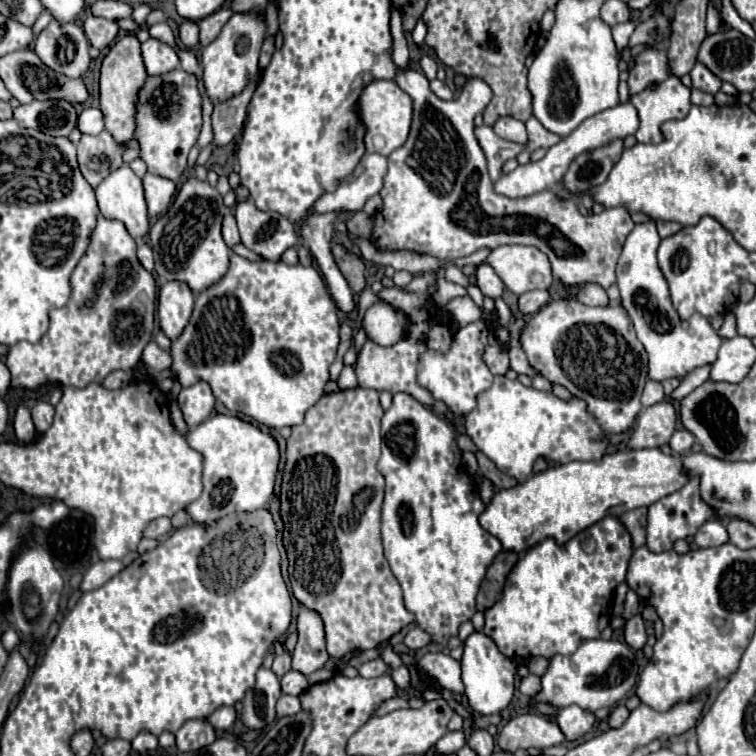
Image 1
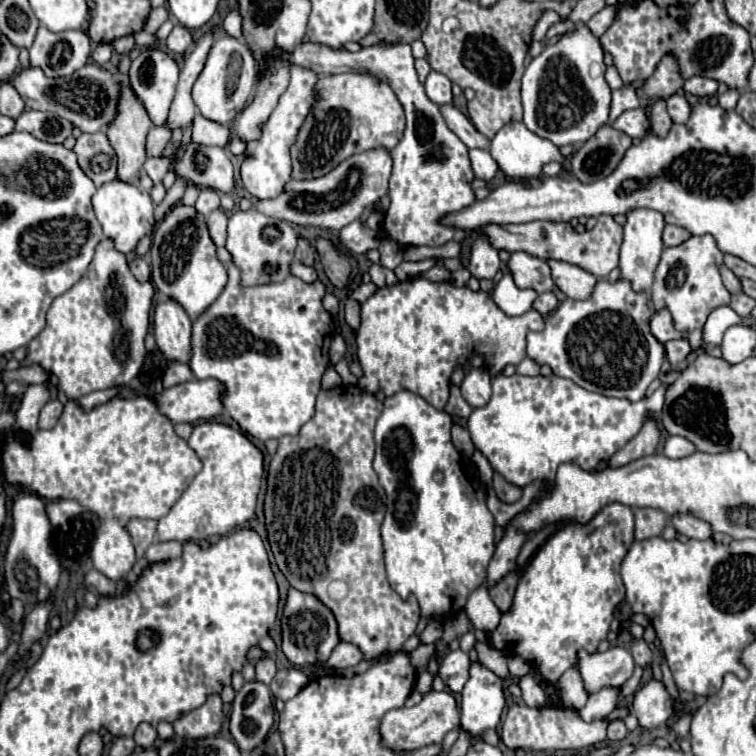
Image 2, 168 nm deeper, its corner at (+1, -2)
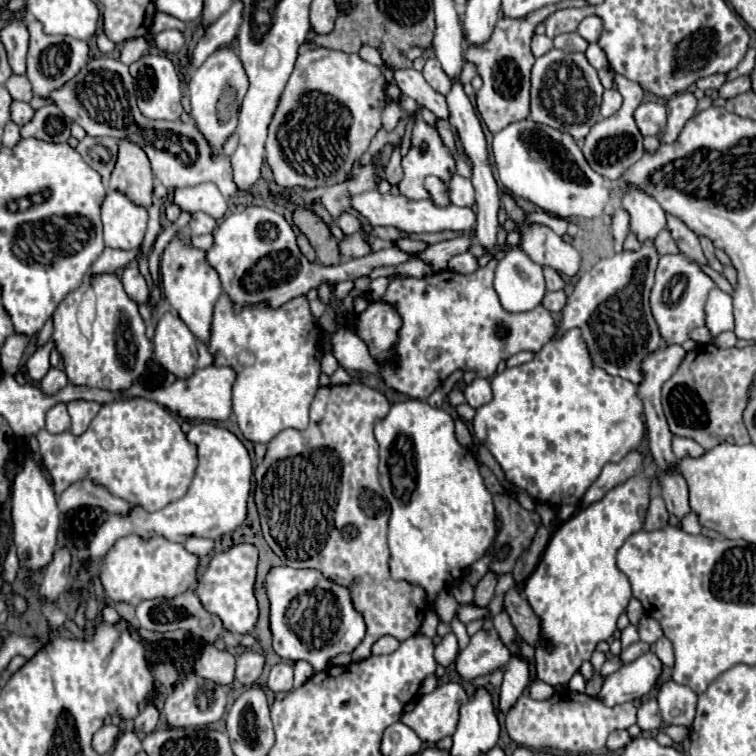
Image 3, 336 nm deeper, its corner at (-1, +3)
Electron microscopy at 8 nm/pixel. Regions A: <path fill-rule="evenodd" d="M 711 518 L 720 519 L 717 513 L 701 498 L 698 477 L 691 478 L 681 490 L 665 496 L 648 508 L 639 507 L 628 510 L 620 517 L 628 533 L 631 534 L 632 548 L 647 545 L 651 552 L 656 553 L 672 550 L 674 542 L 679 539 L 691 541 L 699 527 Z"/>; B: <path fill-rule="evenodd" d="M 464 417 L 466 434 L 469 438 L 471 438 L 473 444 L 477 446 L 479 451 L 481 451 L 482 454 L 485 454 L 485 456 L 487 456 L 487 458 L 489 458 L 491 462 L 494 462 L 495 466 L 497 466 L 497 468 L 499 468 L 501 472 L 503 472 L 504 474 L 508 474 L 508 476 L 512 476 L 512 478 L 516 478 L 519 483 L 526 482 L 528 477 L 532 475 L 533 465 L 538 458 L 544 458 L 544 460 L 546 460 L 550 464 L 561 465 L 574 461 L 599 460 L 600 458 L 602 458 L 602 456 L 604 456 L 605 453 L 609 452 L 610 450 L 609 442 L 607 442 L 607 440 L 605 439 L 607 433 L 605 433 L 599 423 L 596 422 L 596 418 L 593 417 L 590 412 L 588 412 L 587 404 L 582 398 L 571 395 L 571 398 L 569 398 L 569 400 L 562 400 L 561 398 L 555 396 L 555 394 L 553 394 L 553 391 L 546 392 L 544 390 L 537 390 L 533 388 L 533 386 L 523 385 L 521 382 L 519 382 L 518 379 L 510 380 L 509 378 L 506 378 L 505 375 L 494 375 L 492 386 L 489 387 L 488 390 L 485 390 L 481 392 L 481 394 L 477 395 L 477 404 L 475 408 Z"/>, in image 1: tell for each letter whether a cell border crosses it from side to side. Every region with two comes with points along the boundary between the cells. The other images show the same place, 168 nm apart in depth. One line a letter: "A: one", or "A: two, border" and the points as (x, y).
A: two, border (647, 508), (645, 523), (646, 544)
B: one

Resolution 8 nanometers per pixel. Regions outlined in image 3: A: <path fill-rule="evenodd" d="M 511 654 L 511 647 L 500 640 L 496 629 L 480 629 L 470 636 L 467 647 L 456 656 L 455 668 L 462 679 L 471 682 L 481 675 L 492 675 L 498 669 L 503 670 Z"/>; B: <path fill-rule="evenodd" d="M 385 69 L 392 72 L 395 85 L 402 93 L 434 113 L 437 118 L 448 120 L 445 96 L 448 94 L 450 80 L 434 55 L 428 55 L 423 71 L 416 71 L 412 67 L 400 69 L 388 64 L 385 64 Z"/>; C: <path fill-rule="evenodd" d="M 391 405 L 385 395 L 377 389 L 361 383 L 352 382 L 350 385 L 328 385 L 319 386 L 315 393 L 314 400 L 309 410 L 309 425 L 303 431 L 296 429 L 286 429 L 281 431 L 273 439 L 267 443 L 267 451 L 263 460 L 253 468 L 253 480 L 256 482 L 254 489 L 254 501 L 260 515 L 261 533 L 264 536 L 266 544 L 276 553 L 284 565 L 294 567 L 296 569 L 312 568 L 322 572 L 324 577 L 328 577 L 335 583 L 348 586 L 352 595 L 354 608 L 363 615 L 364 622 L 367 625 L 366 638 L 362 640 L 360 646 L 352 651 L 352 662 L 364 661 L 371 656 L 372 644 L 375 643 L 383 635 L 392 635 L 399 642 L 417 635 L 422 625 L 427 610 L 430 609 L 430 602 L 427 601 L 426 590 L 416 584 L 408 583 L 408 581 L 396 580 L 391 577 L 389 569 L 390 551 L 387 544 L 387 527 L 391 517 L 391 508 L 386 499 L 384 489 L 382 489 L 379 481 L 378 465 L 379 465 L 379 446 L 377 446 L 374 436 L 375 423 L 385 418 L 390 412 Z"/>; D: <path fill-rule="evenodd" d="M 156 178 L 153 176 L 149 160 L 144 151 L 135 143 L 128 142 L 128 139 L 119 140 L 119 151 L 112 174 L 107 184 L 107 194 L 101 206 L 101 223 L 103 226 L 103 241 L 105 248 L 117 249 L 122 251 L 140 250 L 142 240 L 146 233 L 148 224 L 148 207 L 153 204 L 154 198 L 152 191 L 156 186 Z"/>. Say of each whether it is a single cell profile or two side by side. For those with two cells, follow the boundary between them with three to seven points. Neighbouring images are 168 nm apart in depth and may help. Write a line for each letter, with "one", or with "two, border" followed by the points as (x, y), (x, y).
A: one
B: two, border (421, 71), (421, 75), (426, 82), (444, 96)
C: one
D: two, border (108, 189), (117, 190), (125, 194), (134, 203), (143, 206), (147, 210)

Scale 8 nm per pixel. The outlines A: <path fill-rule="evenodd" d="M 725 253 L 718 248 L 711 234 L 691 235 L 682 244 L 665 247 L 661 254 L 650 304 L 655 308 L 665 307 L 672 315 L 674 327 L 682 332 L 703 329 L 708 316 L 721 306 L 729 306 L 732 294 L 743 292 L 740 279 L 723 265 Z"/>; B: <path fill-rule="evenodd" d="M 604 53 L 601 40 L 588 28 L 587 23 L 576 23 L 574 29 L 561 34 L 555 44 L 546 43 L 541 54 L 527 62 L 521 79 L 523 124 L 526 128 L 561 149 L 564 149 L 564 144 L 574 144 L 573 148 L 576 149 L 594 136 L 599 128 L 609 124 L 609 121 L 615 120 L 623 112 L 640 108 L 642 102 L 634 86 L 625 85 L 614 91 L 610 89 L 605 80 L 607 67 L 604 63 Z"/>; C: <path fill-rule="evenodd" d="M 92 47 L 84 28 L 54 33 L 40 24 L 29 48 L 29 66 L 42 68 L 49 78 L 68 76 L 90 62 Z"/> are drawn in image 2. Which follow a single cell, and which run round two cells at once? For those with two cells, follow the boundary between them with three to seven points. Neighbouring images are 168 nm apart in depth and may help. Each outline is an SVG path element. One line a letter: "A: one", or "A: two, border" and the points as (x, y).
A: two, border (723, 265), (719, 269), (719, 273), (722, 283), (731, 295)
B: two, border (613, 91), (609, 108), (610, 120)
C: one

